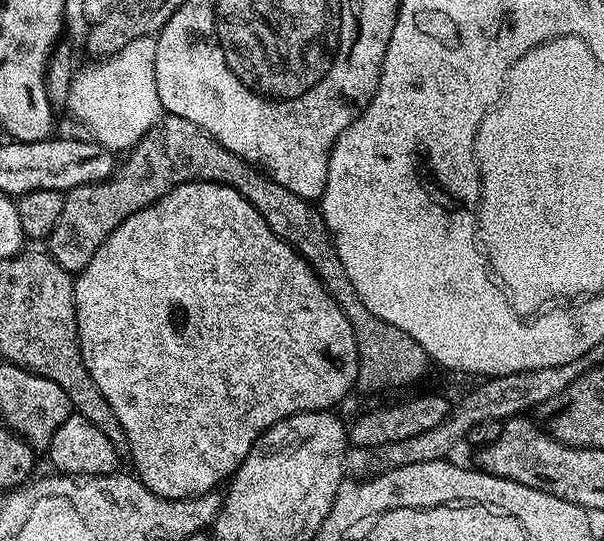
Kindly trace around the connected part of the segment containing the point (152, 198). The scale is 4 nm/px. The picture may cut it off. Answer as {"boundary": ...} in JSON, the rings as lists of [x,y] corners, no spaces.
{"boundary":[[[168,113],[162,114],[160,121],[122,159],[125,160],[122,163],[120,160],[110,178],[64,192],[63,213],[59,213],[59,221],[55,221],[55,229],[51,229],[47,240],[48,254],[62,269],[70,273],[84,269],[91,257],[95,257],[95,249],[131,213],[139,213],[139,209],[159,201],[172,187],[180,183],[225,183],[255,205],[271,233],[291,244],[309,262],[326,293],[343,309],[347,321],[351,321],[357,342],[358,388],[389,391],[392,387],[409,387],[428,373],[431,360],[419,343],[407,337],[403,329],[372,315],[363,301],[359,301],[359,293],[355,293],[355,285],[351,285],[347,269],[339,261],[321,212],[310,200],[299,197],[291,189],[283,189],[283,185],[219,145],[219,141],[200,131],[191,121]]]}

